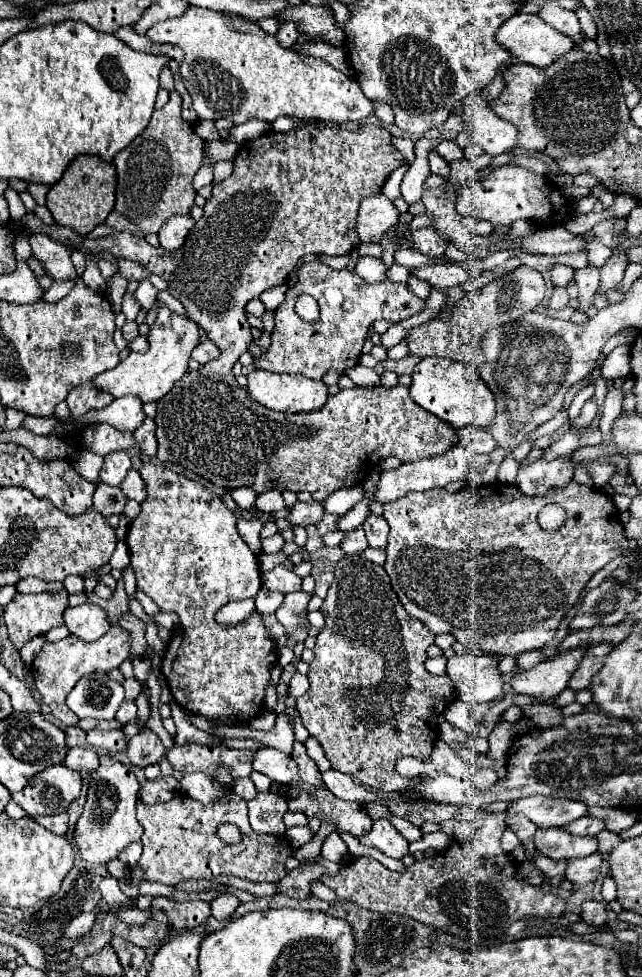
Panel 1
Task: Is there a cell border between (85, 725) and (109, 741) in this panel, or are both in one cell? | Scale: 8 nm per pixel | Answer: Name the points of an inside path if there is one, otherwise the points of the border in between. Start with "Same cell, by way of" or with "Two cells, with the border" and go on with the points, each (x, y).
Two cells, with the border (86, 733), (91, 732), (91, 730), (111, 731), (120, 727)

